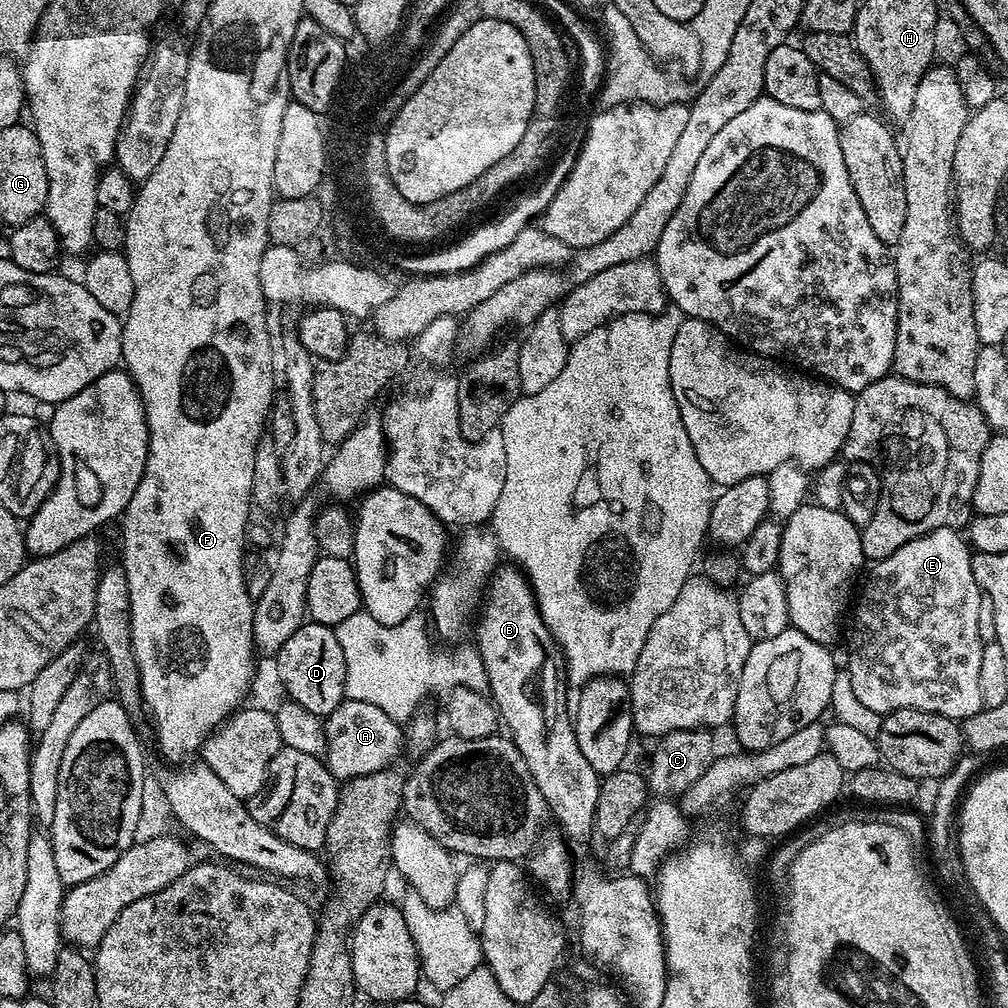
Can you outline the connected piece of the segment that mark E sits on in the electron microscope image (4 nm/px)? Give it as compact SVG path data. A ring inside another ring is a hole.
M939 528L906 542L906 546L898 546L890 558L875 561L867 569L868 577L866 572L864 585L861 588L859 585L851 609L852 633L848 636L846 664L854 695L862 706L881 714L907 708L922 710L942 714L957 722L978 714L984 707L982 690L978 690L978 673L985 646L978 636L982 593L974 578L973 555L967 539L957 529Z

